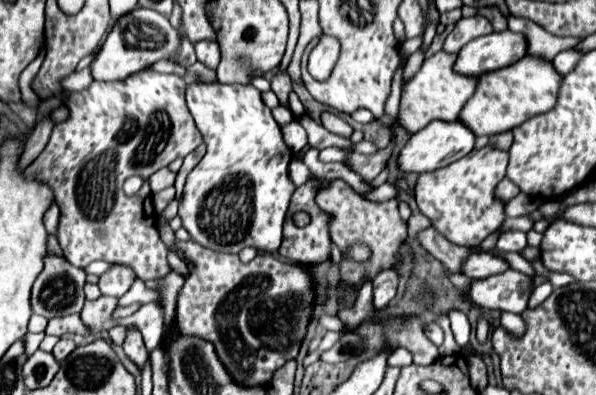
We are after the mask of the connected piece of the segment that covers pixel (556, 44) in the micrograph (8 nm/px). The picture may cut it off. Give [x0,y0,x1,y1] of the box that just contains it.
[509,16,579,60]

